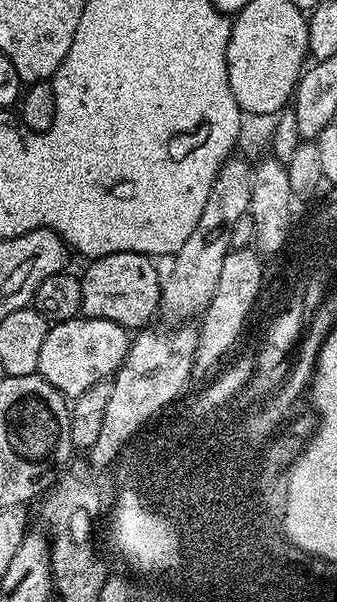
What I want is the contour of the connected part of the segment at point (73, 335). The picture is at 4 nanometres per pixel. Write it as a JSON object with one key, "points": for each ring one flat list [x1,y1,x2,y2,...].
{"points":[[81,315,74,320,53,323,46,342,42,342,42,354,38,354,38,374,66,398,81,396,90,386,115,377,126,358,129,343,129,329,118,322]]}

